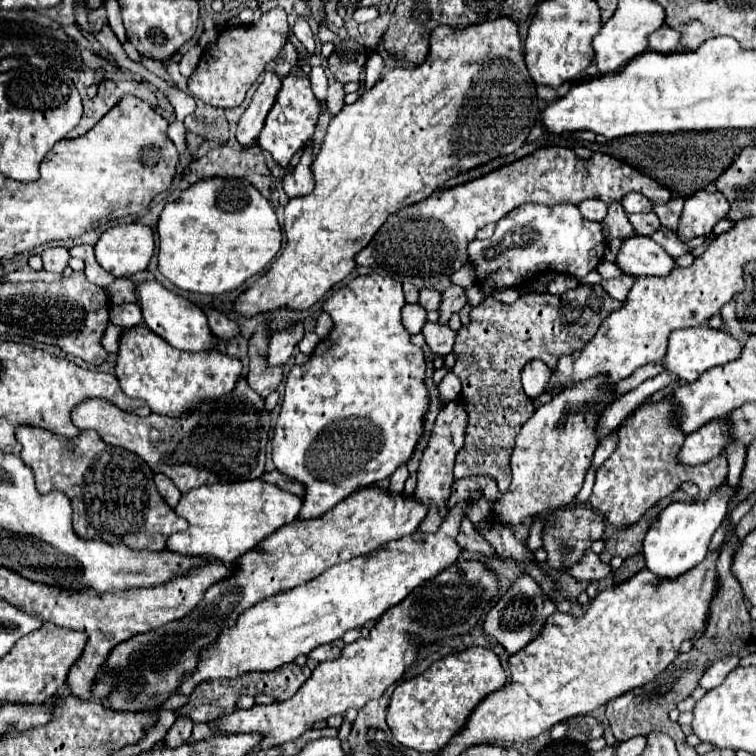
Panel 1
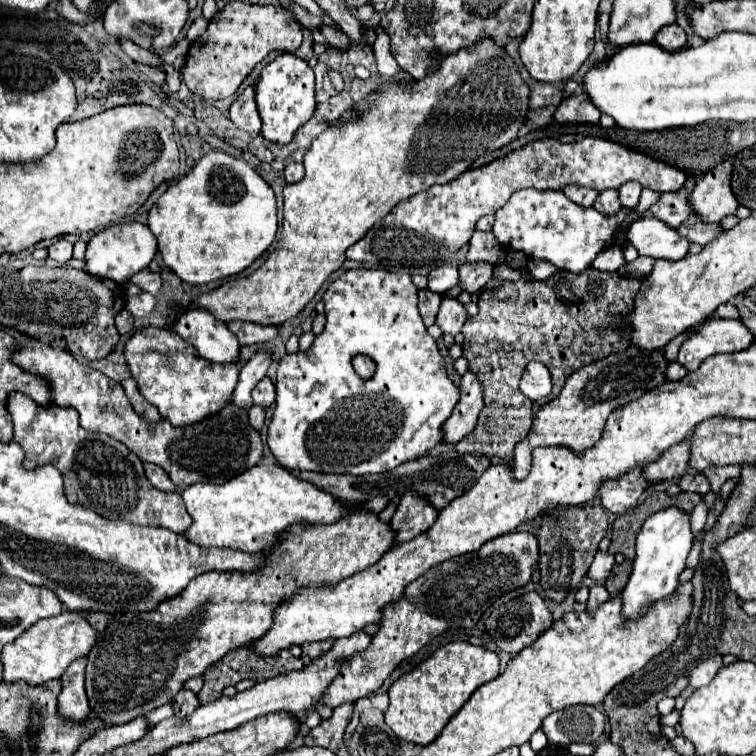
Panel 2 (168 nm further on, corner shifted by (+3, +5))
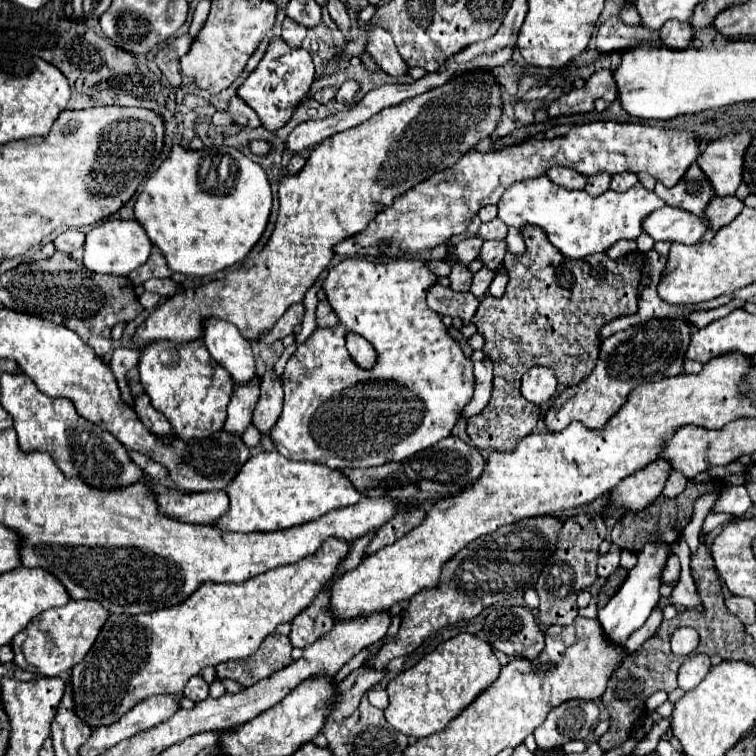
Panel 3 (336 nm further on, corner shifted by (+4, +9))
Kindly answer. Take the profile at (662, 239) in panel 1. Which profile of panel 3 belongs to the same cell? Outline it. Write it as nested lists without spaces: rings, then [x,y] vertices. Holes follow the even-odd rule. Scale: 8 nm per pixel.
[[[735,197],[713,199],[713,201],[709,201],[709,205],[705,207],[705,211],[703,211],[701,217],[705,219],[707,229],[711,229],[711,231],[717,233],[721,227],[729,225],[741,213],[743,207],[745,207],[743,201],[739,201]]]

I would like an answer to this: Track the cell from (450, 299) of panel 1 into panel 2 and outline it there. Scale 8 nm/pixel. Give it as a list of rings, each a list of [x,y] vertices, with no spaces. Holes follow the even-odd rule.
[[[466,261],[464,265],[460,265],[460,285],[470,293],[482,291],[482,287],[486,285],[486,281],[492,275],[494,275],[492,263],[484,263],[484,261],[470,263],[470,261]]]

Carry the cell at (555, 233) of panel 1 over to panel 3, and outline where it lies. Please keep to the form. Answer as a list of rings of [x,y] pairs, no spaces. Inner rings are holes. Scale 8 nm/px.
[[[547,175],[525,179],[505,189],[499,201],[499,219],[507,227],[523,229],[525,225],[537,225],[545,231],[553,247],[569,259],[581,259],[591,253],[607,251],[615,241],[637,239],[641,235],[641,221],[665,203],[643,185],[633,185],[627,193],[609,191],[601,197],[589,197],[585,191],[567,191],[555,185]]]

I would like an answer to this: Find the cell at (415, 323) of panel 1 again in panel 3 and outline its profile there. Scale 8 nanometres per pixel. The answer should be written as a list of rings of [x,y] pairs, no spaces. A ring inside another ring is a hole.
[[[435,283],[427,293],[427,305],[431,311],[439,313],[441,317],[459,317],[463,323],[469,323],[473,313],[479,307],[479,301],[467,293],[453,293],[451,289]]]

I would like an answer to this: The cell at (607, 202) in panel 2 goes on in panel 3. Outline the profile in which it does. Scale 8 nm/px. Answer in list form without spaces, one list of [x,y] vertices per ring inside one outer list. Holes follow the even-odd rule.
[[[597,173],[597,175],[593,175],[593,177],[587,177],[587,187],[585,187],[585,191],[587,191],[589,195],[593,195],[593,197],[599,197],[599,195],[603,195],[603,193],[609,191],[609,185],[611,185],[611,175],[607,175],[607,173]]]

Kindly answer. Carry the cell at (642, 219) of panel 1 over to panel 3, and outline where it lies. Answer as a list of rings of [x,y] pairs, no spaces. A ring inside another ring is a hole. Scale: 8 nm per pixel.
[[[693,163],[691,169],[675,187],[667,189],[665,185],[657,183],[655,195],[671,207],[689,211],[693,215],[701,215],[701,209],[705,209],[705,205],[713,197],[713,189],[709,189],[709,183],[705,181],[705,175],[701,173],[699,165]]]

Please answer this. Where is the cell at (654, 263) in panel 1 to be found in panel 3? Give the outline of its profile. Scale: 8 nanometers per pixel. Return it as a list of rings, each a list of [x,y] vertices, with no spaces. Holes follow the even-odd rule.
[[[669,205],[653,211],[643,221],[643,233],[647,233],[653,241],[669,241],[695,245],[701,235],[707,231],[701,217],[693,213],[685,213],[683,209],[673,209]]]

